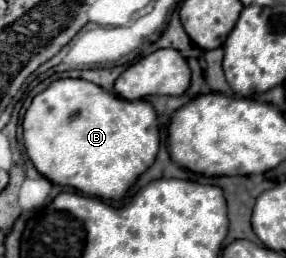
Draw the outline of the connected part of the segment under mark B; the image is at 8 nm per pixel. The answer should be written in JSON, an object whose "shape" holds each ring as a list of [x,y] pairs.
{"shape":[[[57,79],[33,97],[23,119],[23,143],[35,169],[49,181],[71,185],[85,195],[105,201],[119,201],[135,179],[153,165],[159,151],[159,127],[155,109],[147,101],[121,99],[85,79]]]}

